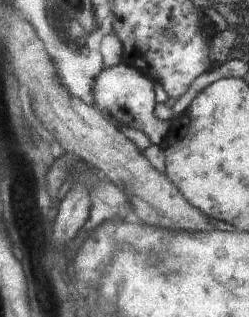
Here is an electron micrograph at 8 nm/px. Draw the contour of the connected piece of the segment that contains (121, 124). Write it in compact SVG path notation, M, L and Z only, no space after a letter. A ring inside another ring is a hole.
M119 63L104 68L92 84L93 106L107 116L120 129L142 130L152 145L161 145L170 131L171 120L158 120L154 116L156 98L151 77L135 67Z

